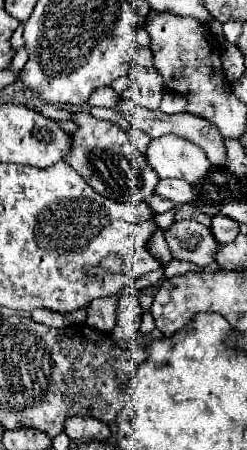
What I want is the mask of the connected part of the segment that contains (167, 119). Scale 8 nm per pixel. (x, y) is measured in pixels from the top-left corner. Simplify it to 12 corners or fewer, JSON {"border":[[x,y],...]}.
{"border":[[121,100],[123,116],[151,138],[181,136],[225,165],[223,136],[191,112],[165,114]]}

